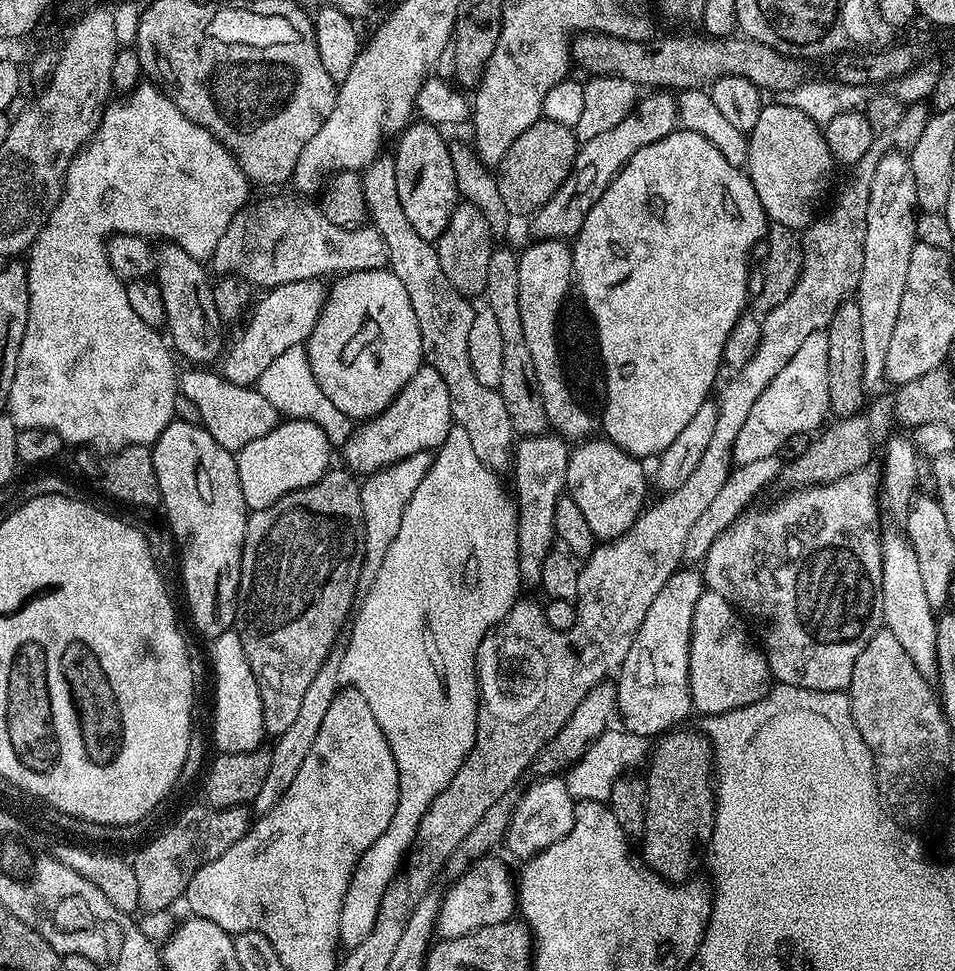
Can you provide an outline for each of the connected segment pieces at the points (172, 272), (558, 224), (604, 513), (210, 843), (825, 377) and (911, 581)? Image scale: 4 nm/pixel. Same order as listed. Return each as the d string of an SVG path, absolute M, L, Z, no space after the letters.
M164 242L159 246L161 248L157 247L154 252L156 258L154 279L158 290L162 290L162 302L166 306L166 332L170 337L171 347L175 351L177 348L188 359L189 365L211 365L211 360L216 355L216 359L221 355L226 339L224 340L224 332L220 329L222 327L220 315L214 306L213 281L208 280L209 269L201 261L186 254L181 244Z
M652 90L645 98L637 99L636 106L618 126L606 130L606 134L598 134L594 138L583 141L576 149L574 166L571 174L558 186L554 198L543 204L530 217L532 236L542 240L571 241L582 230L582 222L586 222L586 214L590 214L590 206L606 194L610 182L642 150L642 146L650 146L650 142L658 142L666 138L666 134L677 131L678 113L676 110L677 97L668 90Z
M589 438L571 449L566 470L566 492L582 509L582 515L594 530L597 541L616 540L634 526L646 507L644 495L650 488L650 480L644 477L644 468L639 459L623 452L607 438Z
M247 807L238 808L188 808L161 836L156 836L131 861L134 874L138 878L138 898L144 912L169 910L176 899L188 890L190 878L194 878L203 864L212 864L214 858L226 854L234 842L248 833Z
M827 331L810 334L810 338L806 338L806 342L802 342L802 347L795 352L794 358L790 358L790 362L782 366L778 378L774 378L774 382L770 382L770 386L762 390L762 395L758 397L758 402L754 402L754 407L734 442L732 458L736 464L775 456L786 438L794 438L794 434L815 433L829 419L830 357L827 337Z
M885 531L882 536L882 600L884 606L884 628L898 642L902 642L902 650L910 654L910 662L918 666L918 674L922 674L930 682L937 679L936 670L936 622L937 613L926 598L926 590L922 586L922 577L918 570L918 558L914 558L911 541L903 531Z

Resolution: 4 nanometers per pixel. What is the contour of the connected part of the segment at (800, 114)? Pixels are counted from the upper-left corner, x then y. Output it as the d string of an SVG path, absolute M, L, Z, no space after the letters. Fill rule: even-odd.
M789 104L763 105L758 121L748 134L748 163L746 171L763 210L771 223L801 231L815 217L816 204L828 186L832 170L836 168L821 125L808 112Z

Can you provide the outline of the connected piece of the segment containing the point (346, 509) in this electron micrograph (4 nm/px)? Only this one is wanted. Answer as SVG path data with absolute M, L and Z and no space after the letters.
M343 467L335 468L325 472L318 482L286 494L274 506L252 512L246 526L234 630L258 682L264 731L272 738L280 736L282 730L287 730L295 721L302 698L310 682L314 682L314 674L318 674L328 655L337 647L336 639L340 631L341 636L345 631L346 621L353 615L358 600L364 561L361 481Z

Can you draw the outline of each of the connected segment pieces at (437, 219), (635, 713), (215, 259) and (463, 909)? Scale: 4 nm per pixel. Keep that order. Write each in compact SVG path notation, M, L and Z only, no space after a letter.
M423 122L409 123L399 133L394 151L396 177L398 178L398 198L402 202L402 210L406 210L406 219L410 226L422 234L422 238L436 241L446 230L450 222L450 214L456 209L458 193L456 190L456 171L452 165L453 149L448 148L444 136L435 124Z
M684 566L673 574L666 582L666 586L662 586L662 590L658 590L658 595L654 598L654 603L650 605L650 610L646 610L646 618L642 618L642 626L638 626L638 634L634 638L634 642L630 646L630 650L626 654L626 658L620 663L618 675L615 677L616 686L616 711L618 720L621 720L623 731L633 732L645 738L659 738L665 732L671 732L687 718L688 712L693 711L692 695L690 694L690 642L692 641L692 623L694 622L694 608L698 606L698 598L706 590L703 575L695 567Z
M268 196L238 210L230 226L226 226L226 234L218 238L218 246L210 257L211 267L216 267L221 277L239 278L253 289L267 290L286 282L328 278L331 272L375 272L387 265L386 242L382 242L377 228L334 226L315 203L303 204L295 200L300 198L292 196Z
M496 854L481 856L457 880L447 885L440 902L440 917L436 923L436 936L440 940L462 938L482 926L513 919L518 912L518 884L511 872Z

